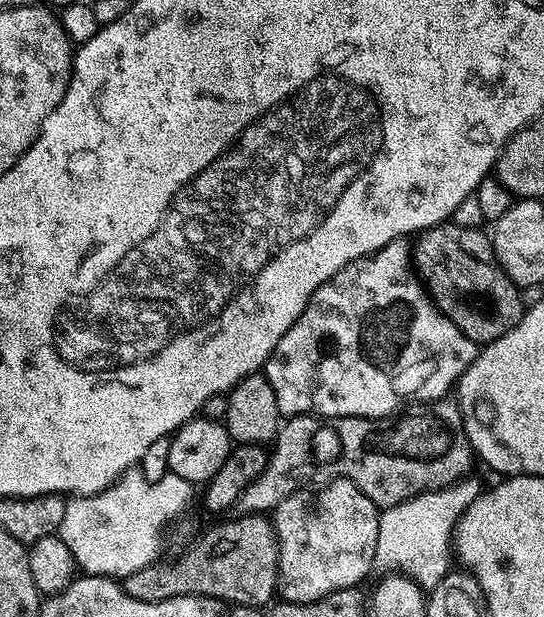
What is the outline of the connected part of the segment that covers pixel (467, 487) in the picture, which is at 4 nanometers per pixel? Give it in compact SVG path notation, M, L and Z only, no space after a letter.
M467 475L446 489L433 489L404 503L382 509L378 514L374 564L382 571L401 571L429 591L451 572L450 553L456 549L456 530L467 507L484 492L484 485Z

